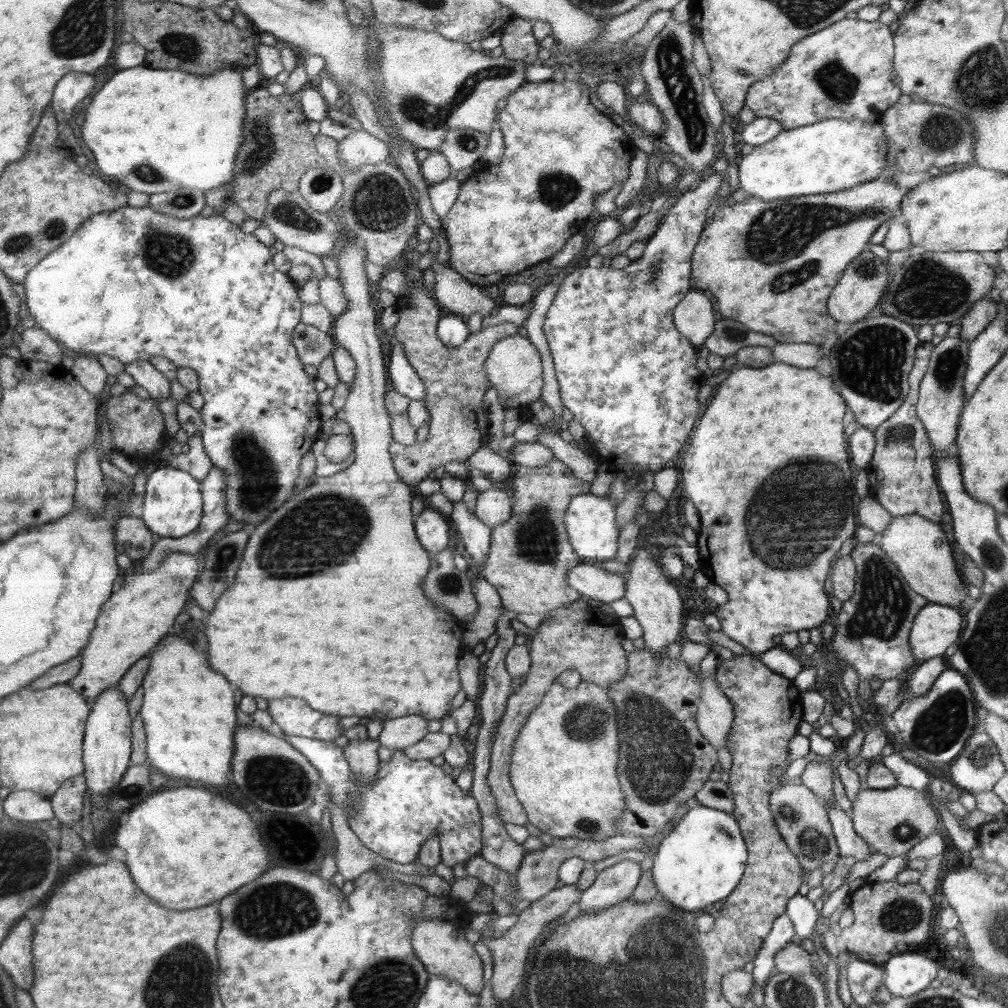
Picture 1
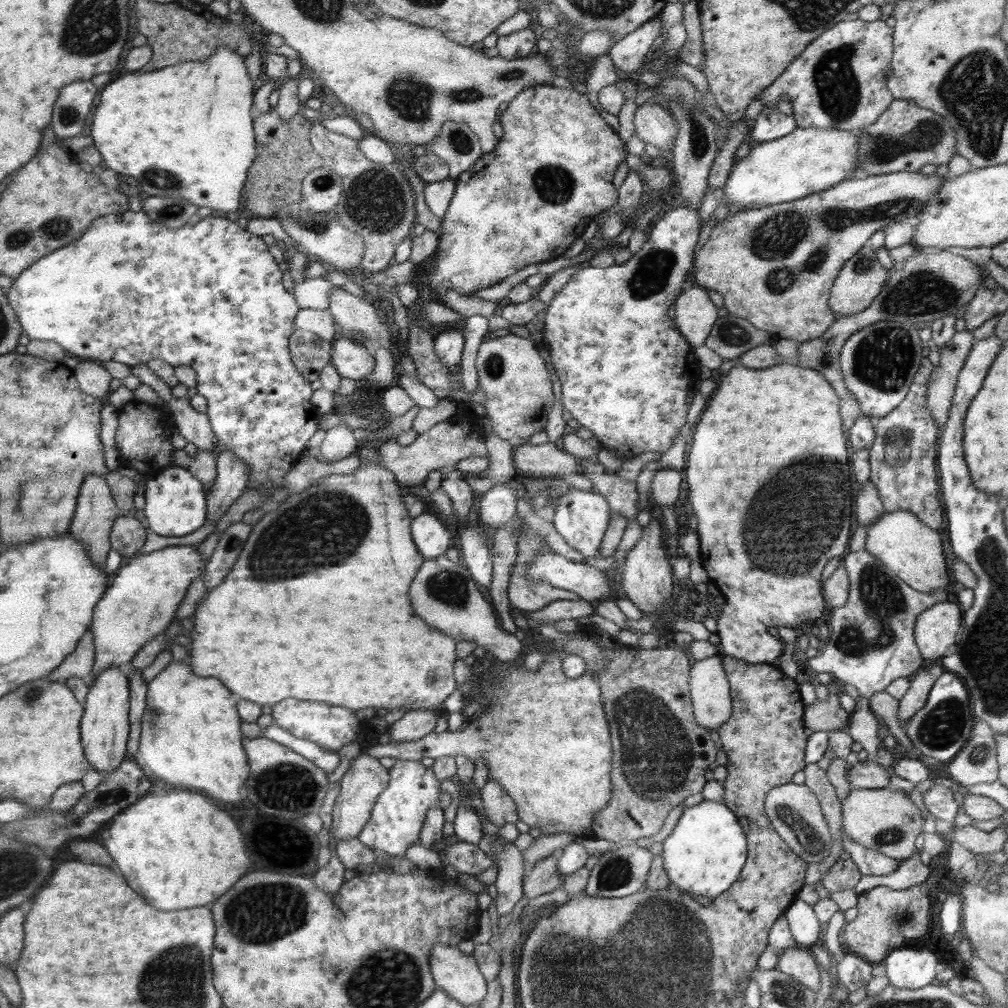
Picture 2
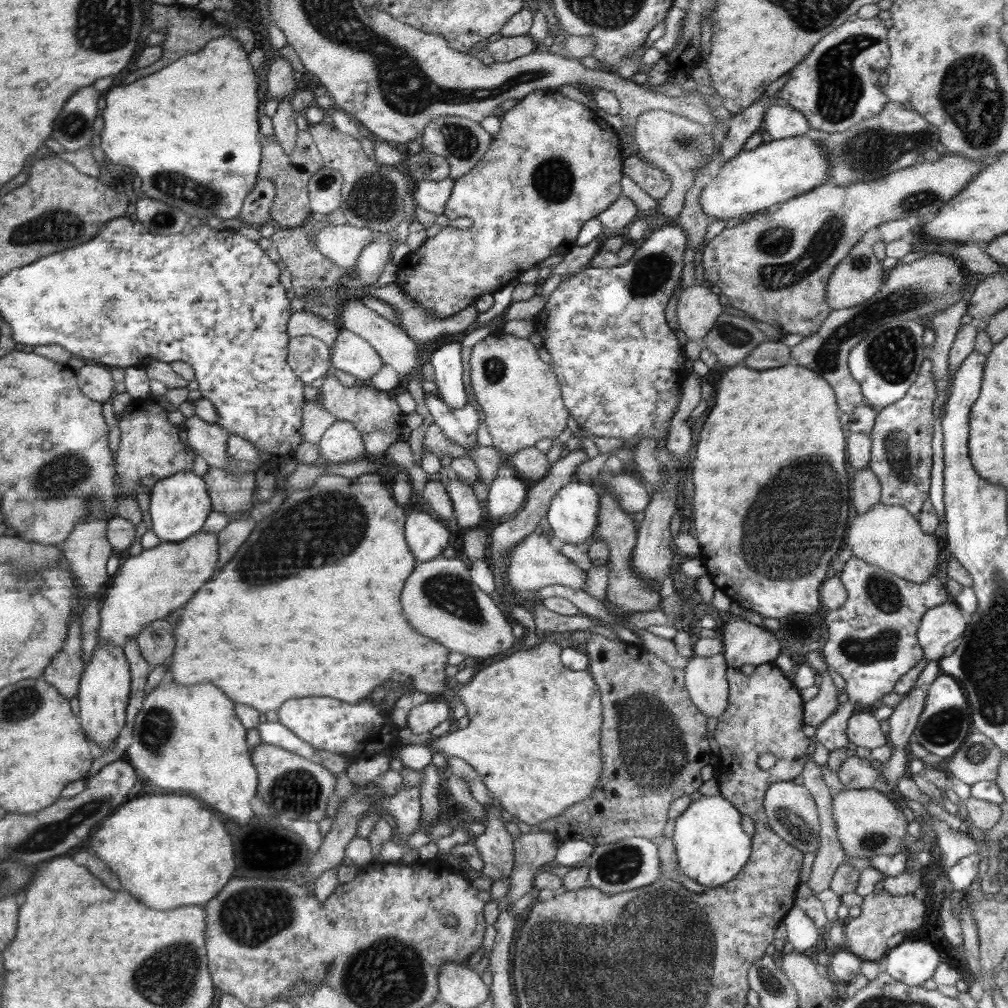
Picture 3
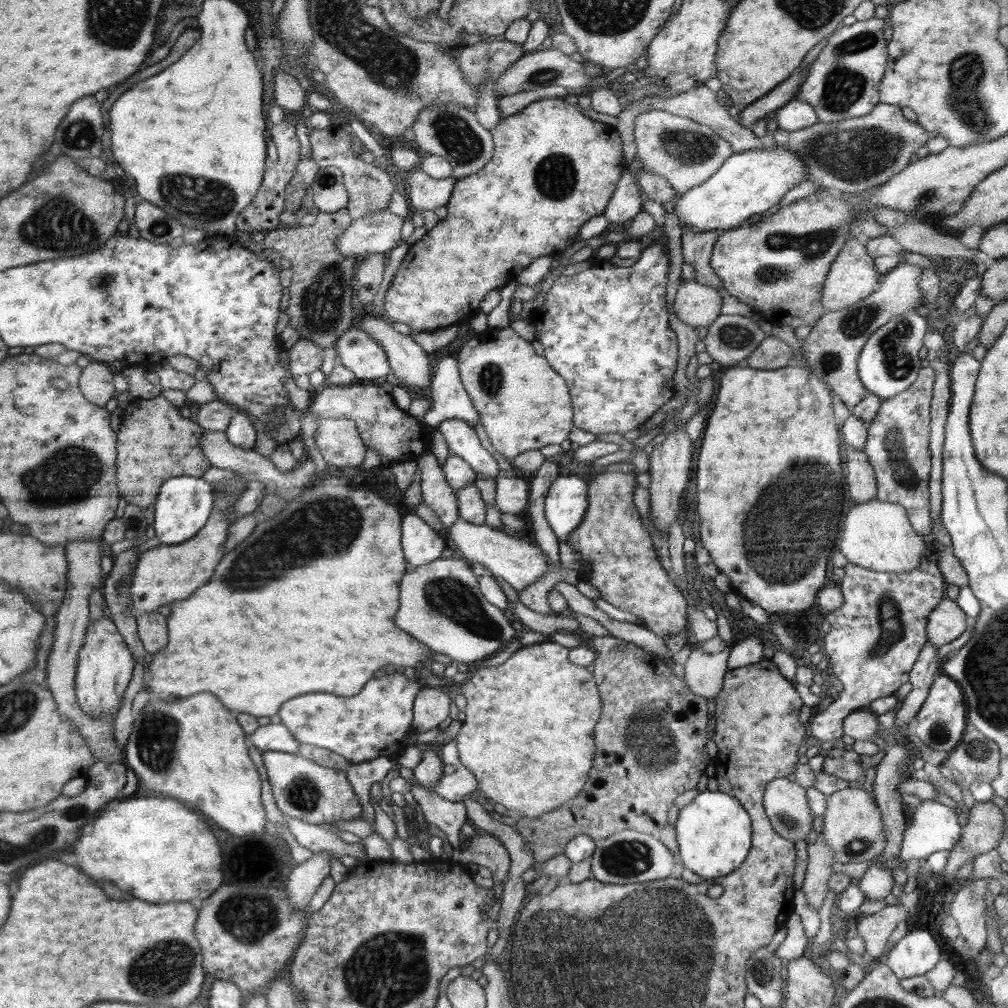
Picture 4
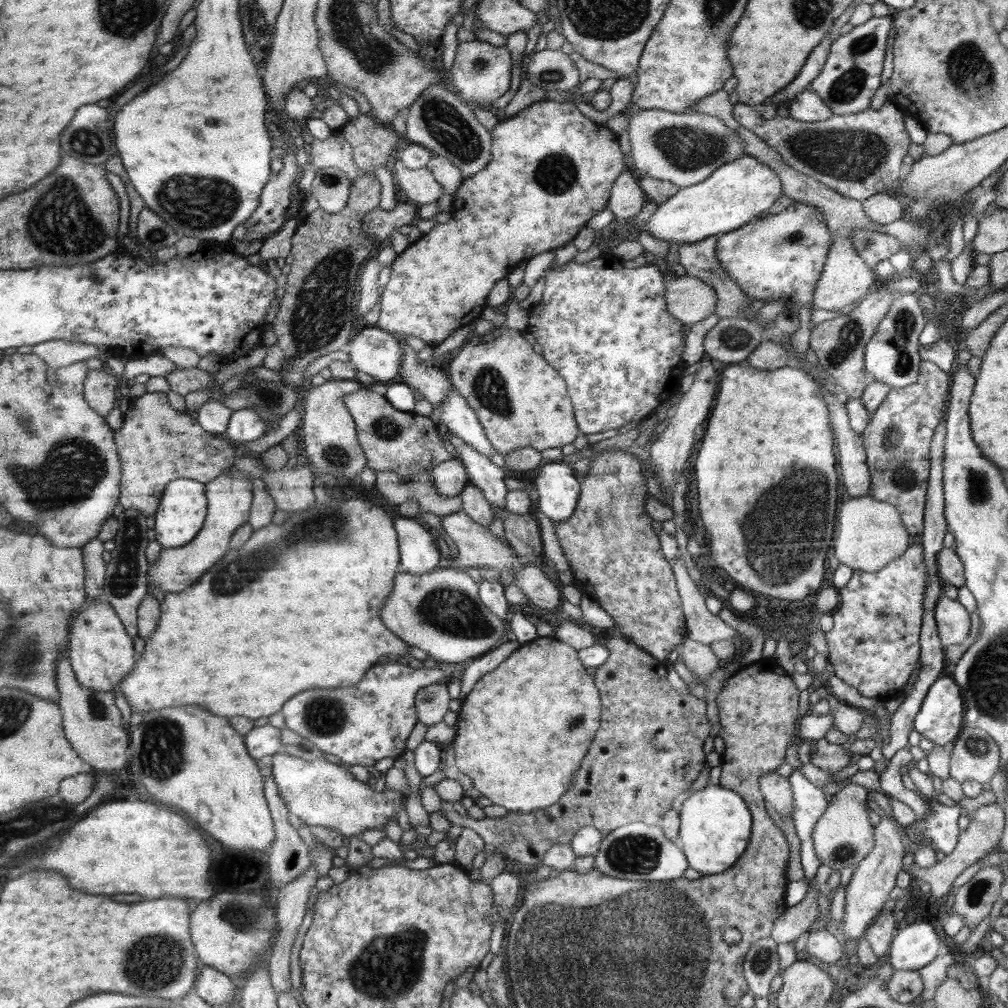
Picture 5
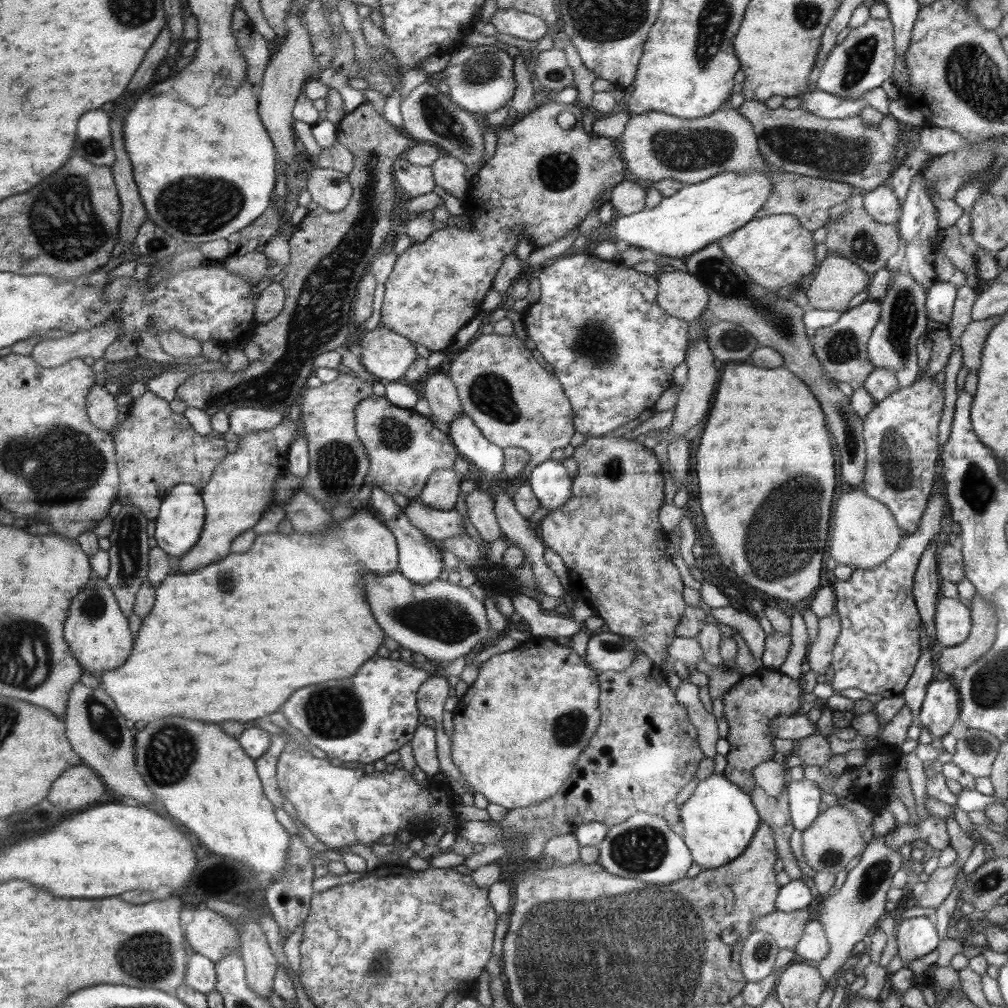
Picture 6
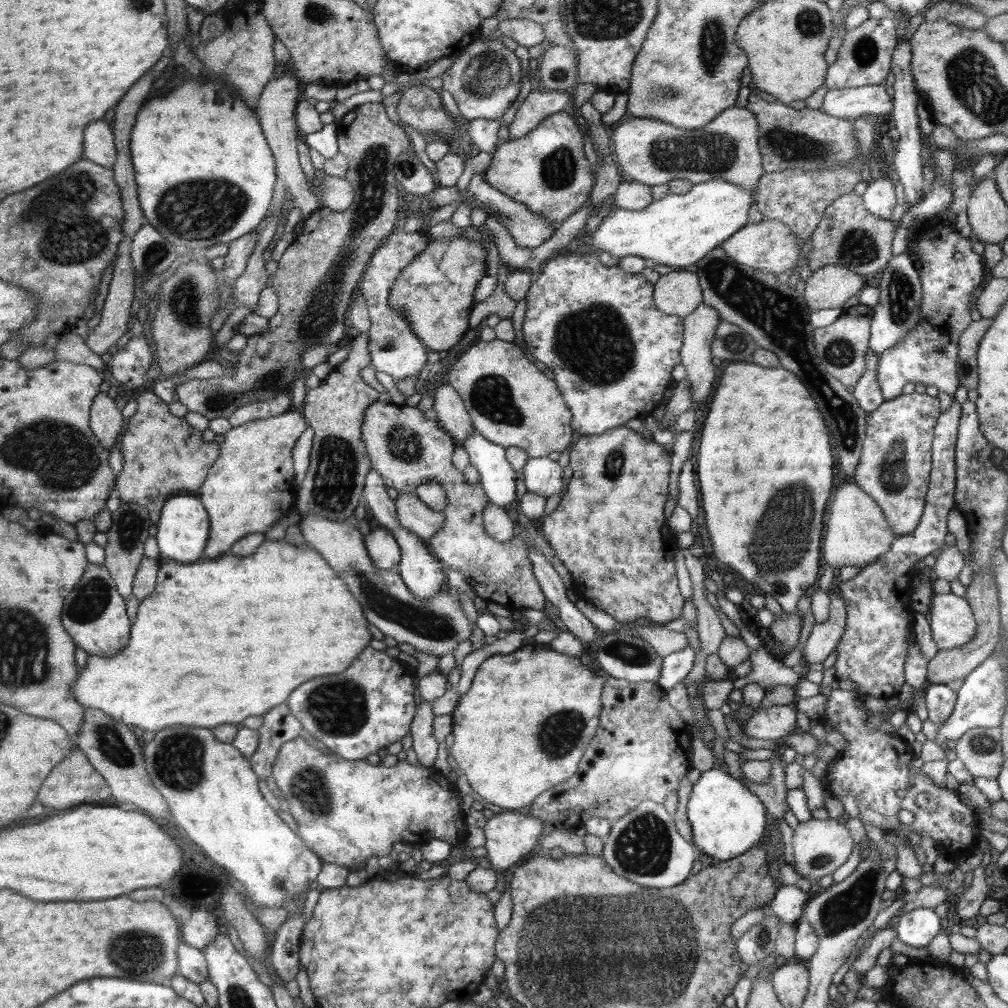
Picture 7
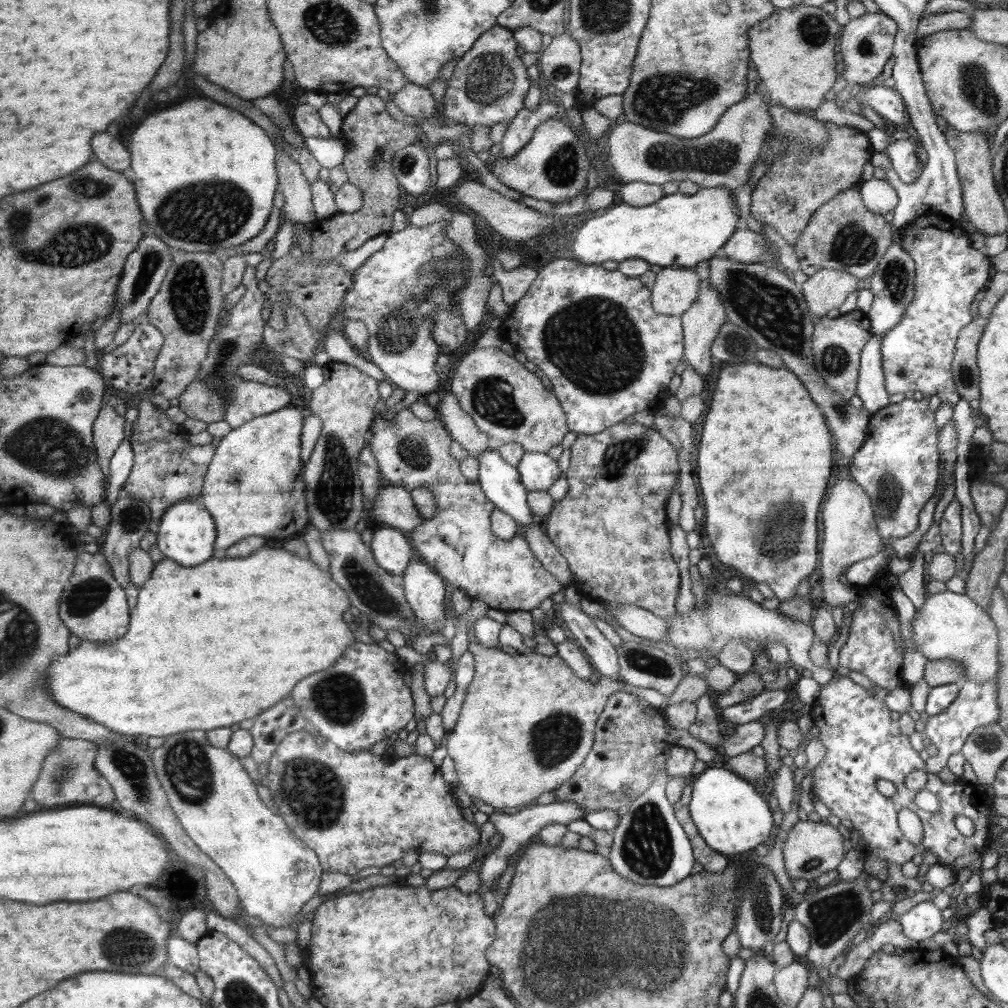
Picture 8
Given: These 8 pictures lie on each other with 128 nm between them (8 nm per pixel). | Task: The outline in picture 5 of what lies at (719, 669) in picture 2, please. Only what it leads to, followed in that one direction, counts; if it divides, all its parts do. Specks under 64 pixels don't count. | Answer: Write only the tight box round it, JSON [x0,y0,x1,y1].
[675,639,719,682]

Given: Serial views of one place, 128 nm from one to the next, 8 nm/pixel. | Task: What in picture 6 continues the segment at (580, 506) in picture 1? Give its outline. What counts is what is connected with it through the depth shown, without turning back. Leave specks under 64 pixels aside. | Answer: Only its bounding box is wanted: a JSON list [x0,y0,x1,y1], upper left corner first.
[530,459,572,512]

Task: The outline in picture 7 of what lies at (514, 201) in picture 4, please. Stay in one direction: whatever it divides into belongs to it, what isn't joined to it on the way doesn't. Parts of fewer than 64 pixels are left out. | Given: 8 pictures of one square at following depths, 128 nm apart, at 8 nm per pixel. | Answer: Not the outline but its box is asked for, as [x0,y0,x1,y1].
[390,109,595,351]

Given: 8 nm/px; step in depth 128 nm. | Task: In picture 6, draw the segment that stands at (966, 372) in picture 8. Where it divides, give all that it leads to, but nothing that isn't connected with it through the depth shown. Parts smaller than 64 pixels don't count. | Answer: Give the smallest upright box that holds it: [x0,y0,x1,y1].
[960,316,1001,371]

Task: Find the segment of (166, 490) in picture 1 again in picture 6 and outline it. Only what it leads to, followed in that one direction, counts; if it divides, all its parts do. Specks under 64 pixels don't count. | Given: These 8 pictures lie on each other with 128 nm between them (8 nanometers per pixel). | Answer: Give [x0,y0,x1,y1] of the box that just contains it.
[154,484,206,558]

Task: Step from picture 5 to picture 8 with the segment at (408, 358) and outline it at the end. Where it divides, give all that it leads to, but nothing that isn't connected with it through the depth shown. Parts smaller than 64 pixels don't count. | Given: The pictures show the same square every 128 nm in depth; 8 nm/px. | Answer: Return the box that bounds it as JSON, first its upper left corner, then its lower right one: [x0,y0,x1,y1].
[436,393,492,458]

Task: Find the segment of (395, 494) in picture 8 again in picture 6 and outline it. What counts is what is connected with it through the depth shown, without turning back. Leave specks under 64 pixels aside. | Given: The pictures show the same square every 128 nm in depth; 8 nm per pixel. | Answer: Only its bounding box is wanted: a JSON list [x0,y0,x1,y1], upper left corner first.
[403,499,464,543]

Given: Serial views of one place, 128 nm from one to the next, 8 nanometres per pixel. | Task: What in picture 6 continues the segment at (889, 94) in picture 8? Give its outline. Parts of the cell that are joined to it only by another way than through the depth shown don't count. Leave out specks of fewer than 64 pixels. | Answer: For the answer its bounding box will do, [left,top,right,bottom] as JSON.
[801,86,890,119]

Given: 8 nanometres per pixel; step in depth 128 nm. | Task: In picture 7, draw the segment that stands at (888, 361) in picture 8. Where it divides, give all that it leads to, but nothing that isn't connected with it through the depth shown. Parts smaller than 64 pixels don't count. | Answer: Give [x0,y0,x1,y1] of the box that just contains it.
[877,217,989,400]

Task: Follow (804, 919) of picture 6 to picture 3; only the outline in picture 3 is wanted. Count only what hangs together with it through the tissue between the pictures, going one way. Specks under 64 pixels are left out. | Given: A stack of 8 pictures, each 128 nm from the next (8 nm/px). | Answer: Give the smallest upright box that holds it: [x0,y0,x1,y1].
[800,757,847,894]

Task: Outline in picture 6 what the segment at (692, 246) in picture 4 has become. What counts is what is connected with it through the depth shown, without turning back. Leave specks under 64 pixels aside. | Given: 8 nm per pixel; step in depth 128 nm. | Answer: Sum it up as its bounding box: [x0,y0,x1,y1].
[684,241,865,489]

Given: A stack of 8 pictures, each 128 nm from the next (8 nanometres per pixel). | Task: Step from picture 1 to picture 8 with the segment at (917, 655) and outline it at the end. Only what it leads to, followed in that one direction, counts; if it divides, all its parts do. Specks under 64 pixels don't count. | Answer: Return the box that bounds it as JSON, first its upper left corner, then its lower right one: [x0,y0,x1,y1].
[912,591,999,686]

